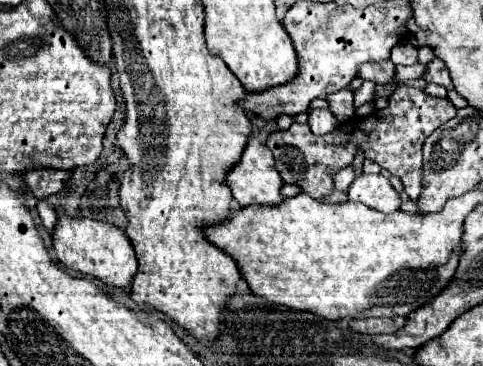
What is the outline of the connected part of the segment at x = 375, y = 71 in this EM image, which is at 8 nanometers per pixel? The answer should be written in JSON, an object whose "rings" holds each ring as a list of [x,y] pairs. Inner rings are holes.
{"rings":[[[384,60],[384,62],[372,62],[372,64],[364,64],[358,70],[358,76],[362,80],[370,80],[374,84],[390,84],[394,80],[394,64],[392,60]]]}

